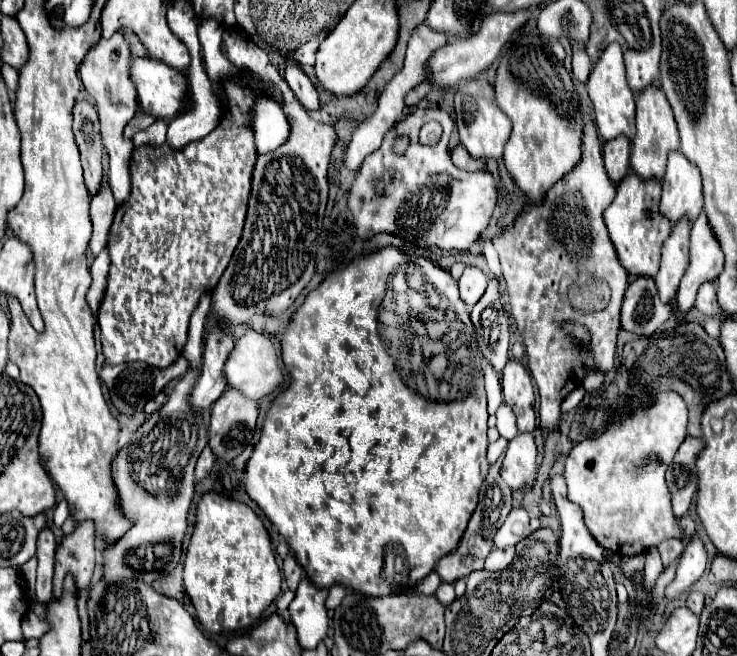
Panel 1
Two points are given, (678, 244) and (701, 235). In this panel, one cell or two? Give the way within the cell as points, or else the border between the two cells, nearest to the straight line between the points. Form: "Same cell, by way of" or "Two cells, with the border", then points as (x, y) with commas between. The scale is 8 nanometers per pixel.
Two cells, with the border (674, 302), (680, 281), (684, 278), (689, 267), (691, 226)

